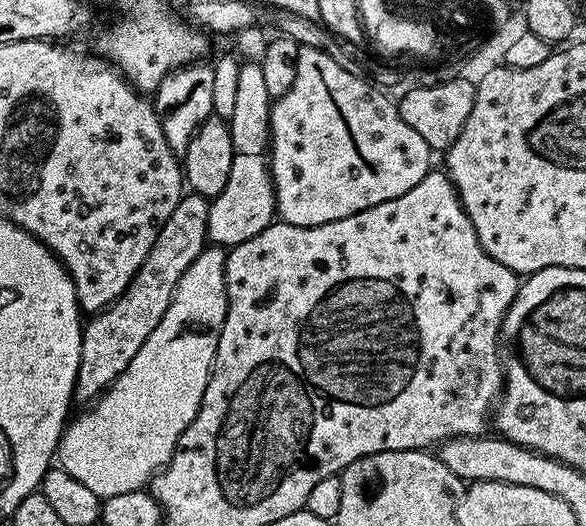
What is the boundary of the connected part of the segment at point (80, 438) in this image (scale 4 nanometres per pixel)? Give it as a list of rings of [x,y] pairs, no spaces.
[[[209,244],[200,252],[198,259],[190,263],[186,275],[182,275],[170,307],[166,307],[166,315],[162,315],[162,323],[150,331],[150,339],[146,339],[146,343],[142,343],[142,351],[130,359],[130,367],[126,367],[116,382],[85,408],[88,410],[76,422],[73,420],[65,428],[58,446],[59,468],[74,475],[74,479],[89,491],[94,491],[94,495],[103,499],[144,489],[153,476],[168,464],[178,439],[194,419],[202,403],[208,377],[212,374],[212,360],[216,358],[222,323],[226,319],[228,296],[224,268],[227,258],[227,252],[219,245]]]

